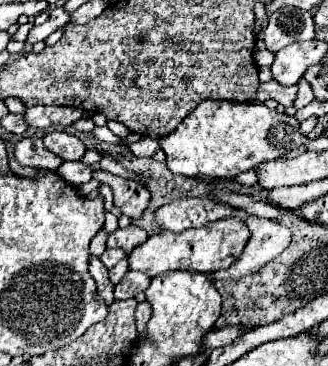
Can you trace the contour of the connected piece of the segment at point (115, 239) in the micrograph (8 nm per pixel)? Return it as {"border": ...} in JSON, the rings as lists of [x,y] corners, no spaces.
{"border":[[[130,225],[130,227],[126,227],[126,229],[116,229],[116,231],[108,237],[106,245],[108,245],[108,247],[120,247],[120,249],[124,249],[126,253],[130,253],[134,247],[138,247],[138,245],[144,243],[146,239],[148,239],[148,235],[146,235],[144,229],[140,229],[140,227],[136,227],[136,225]]]}

